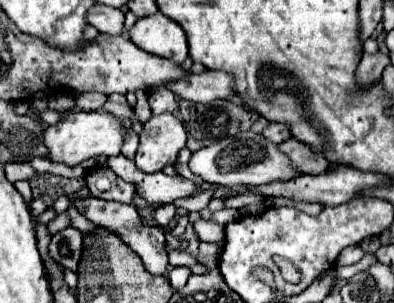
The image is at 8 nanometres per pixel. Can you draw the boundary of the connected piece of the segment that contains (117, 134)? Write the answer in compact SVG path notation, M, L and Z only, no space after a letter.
M69 111L65 119L61 119L57 125L51 125L45 129L45 143L49 145L49 157L51 161L61 161L69 167L79 165L81 161L95 157L95 155L119 155L121 147L129 135L129 129L125 125L125 119L113 113L105 111Z

